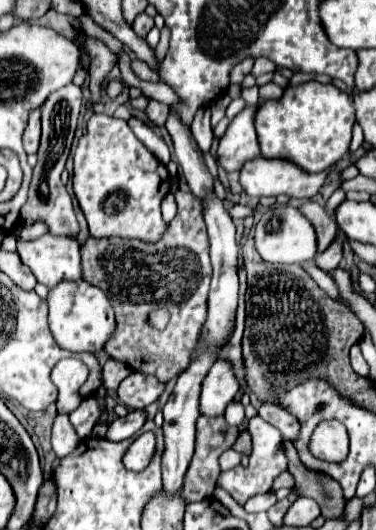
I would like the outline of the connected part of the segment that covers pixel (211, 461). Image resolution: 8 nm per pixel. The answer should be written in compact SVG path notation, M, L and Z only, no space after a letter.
M198 417L198 425L196 425L196 451L192 457L192 463L188 467L188 473L184 477L184 489L182 489L182 497L186 499L186 503L190 501L204 501L208 497L212 497L212 491L216 487L216 479L220 475L220 467L218 467L218 457L226 451L232 449L232 445L236 443L240 431L238 427L230 427L224 417L220 419L212 419L212 417Z

